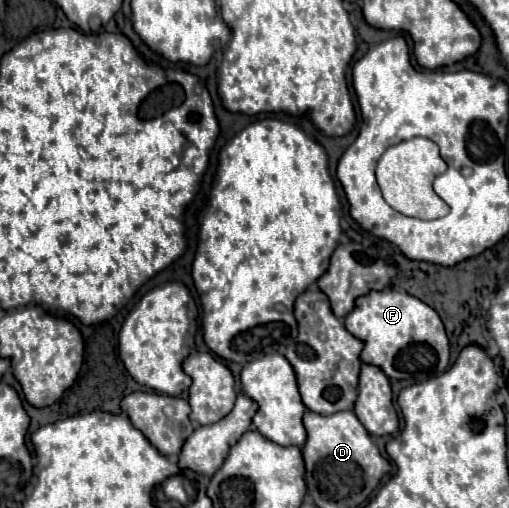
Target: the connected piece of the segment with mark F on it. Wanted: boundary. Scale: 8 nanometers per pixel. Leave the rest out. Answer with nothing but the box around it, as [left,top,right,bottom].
[344,291,450,383]

